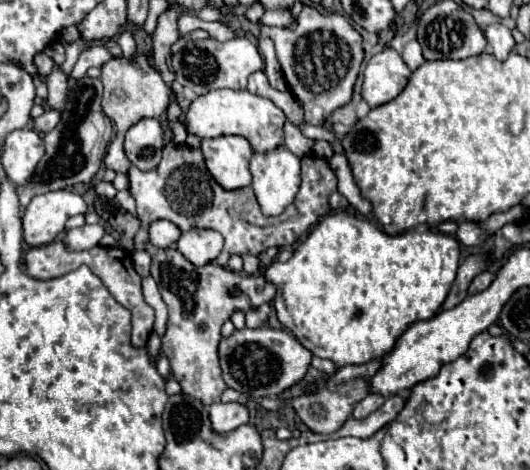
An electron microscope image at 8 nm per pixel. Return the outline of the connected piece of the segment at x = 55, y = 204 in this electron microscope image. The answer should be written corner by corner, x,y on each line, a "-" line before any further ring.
68,190
34,196
22,214
26,244
42,246
54,242
64,232
66,220
84,212
86,202
82,196

